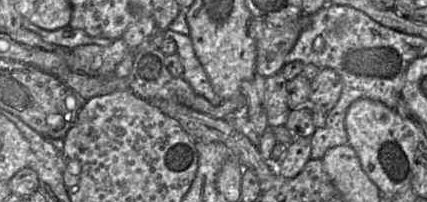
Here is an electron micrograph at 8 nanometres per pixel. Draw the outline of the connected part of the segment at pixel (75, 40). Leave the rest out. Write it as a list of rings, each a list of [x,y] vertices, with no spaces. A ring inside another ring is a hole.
[[[22,18],[21,26],[26,30],[36,33],[45,42],[66,49],[75,49],[76,47],[90,44],[108,46],[113,42],[111,39],[90,36],[82,30],[73,29],[69,26],[56,30],[45,30],[31,23],[26,18]]]

